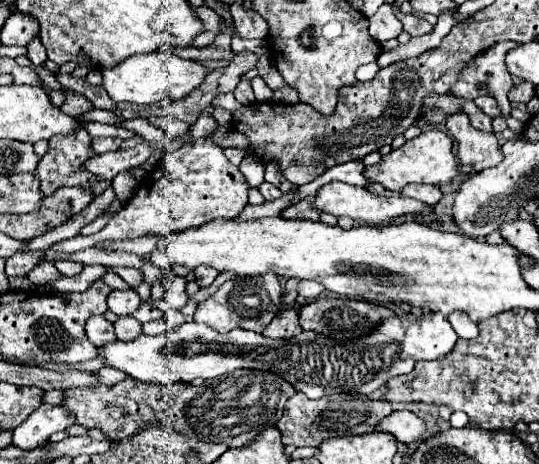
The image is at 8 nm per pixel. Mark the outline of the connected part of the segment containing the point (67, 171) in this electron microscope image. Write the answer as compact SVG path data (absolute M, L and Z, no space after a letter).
M80 130L80 134L72 134L70 138L50 138L50 152L38 162L36 174L40 178L40 190L50 196L62 186L78 186L82 190L92 192L92 184L98 180L92 172L84 168L84 164L96 156L92 150L92 138L88 136L86 130Z

